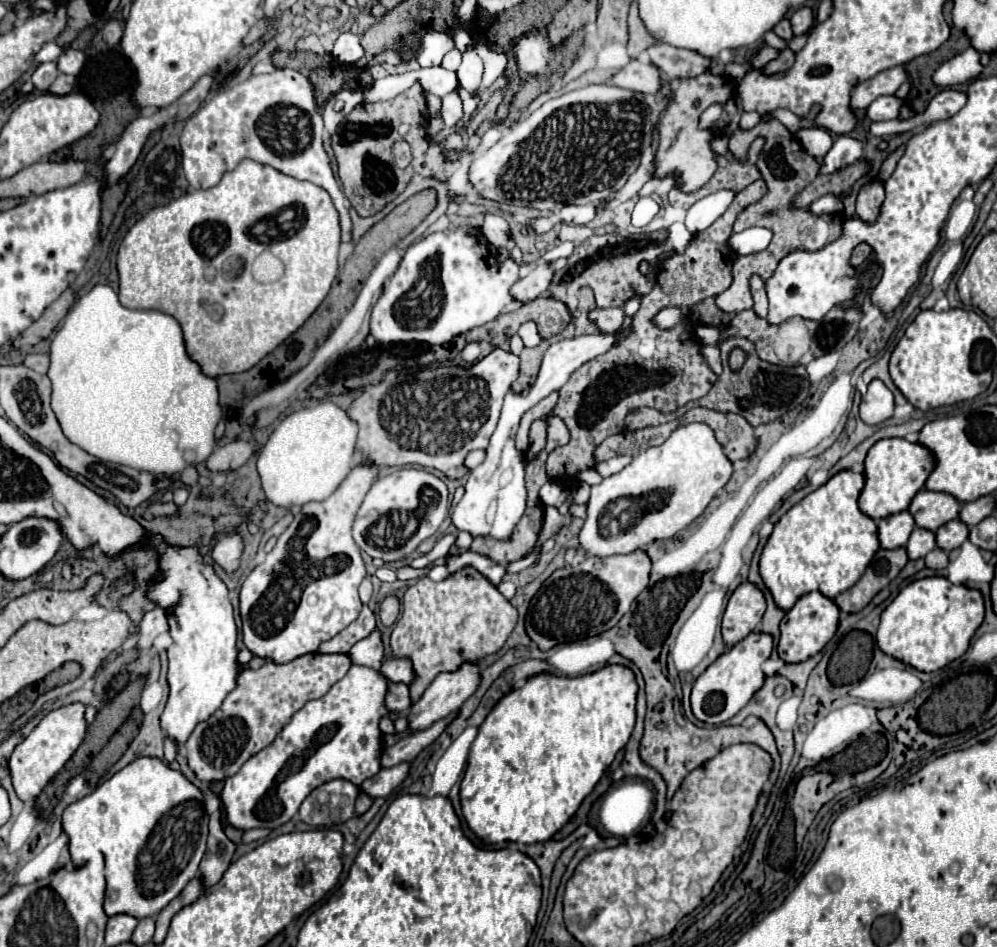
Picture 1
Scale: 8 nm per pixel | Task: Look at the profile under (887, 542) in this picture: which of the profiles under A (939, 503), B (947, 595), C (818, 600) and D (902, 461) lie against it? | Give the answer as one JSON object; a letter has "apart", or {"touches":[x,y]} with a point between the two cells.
{"A":{"touches":[912,517]},"B":"apart","C":"apart","D":{"touches":[892,514]}}

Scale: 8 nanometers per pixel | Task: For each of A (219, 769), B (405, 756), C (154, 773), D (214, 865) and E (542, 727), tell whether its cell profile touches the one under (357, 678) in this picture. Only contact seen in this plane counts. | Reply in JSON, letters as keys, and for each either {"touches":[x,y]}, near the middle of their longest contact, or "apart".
{"A":{"touches":[287,722]},"B":{"touches":[380,757]},"C":"apart","D":{"touches":[221,809]},"E":"apart"}

